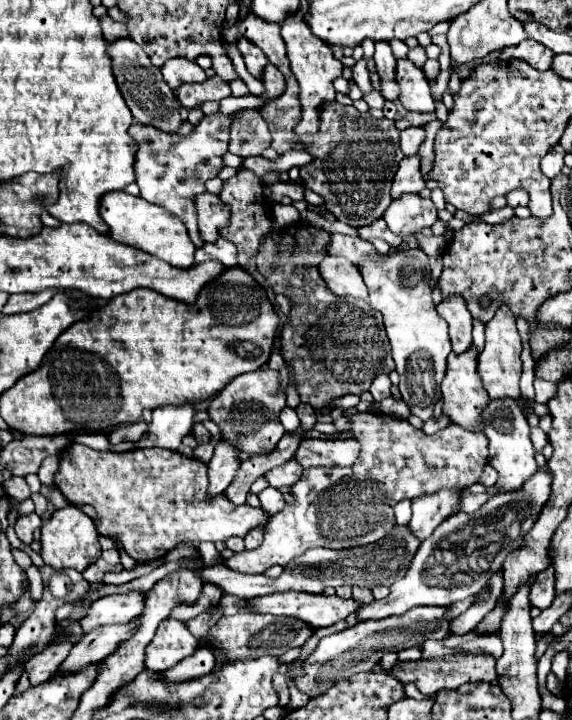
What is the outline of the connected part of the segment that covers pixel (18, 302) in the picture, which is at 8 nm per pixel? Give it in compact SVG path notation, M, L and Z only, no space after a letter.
M45 289L41 293L17 293L9 295L7 305L3 307L3 315L13 315L13 313L23 313L23 311L33 311L41 305L45 305L55 293L61 293L57 289Z

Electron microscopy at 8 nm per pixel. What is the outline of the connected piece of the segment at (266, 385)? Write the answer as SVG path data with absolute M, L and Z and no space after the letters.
M257 369L245 375L235 377L225 389L221 389L207 413L213 423L219 425L221 441L235 445L239 451L253 455L271 453L279 439L283 437L285 429L279 421L279 413L285 407L285 395L279 391L279 373L271 369Z

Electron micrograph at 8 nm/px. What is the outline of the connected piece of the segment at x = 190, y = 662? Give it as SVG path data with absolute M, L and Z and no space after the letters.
M201 647L193 655L189 655L189 659L177 663L177 667L171 667L163 675L169 681L181 681L181 679L191 679L191 677L201 677L213 667L215 667L213 651L209 647Z

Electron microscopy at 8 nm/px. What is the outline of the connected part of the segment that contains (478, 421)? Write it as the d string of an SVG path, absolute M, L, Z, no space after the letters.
M471 347L469 351L455 355L449 355L449 367L447 367L447 375L441 383L441 393L443 393L443 415L449 417L451 423L467 429L467 431L483 431L485 423L483 423L483 409L489 403L489 399L485 399L485 389L481 387L481 379L477 375L477 351L475 347Z

